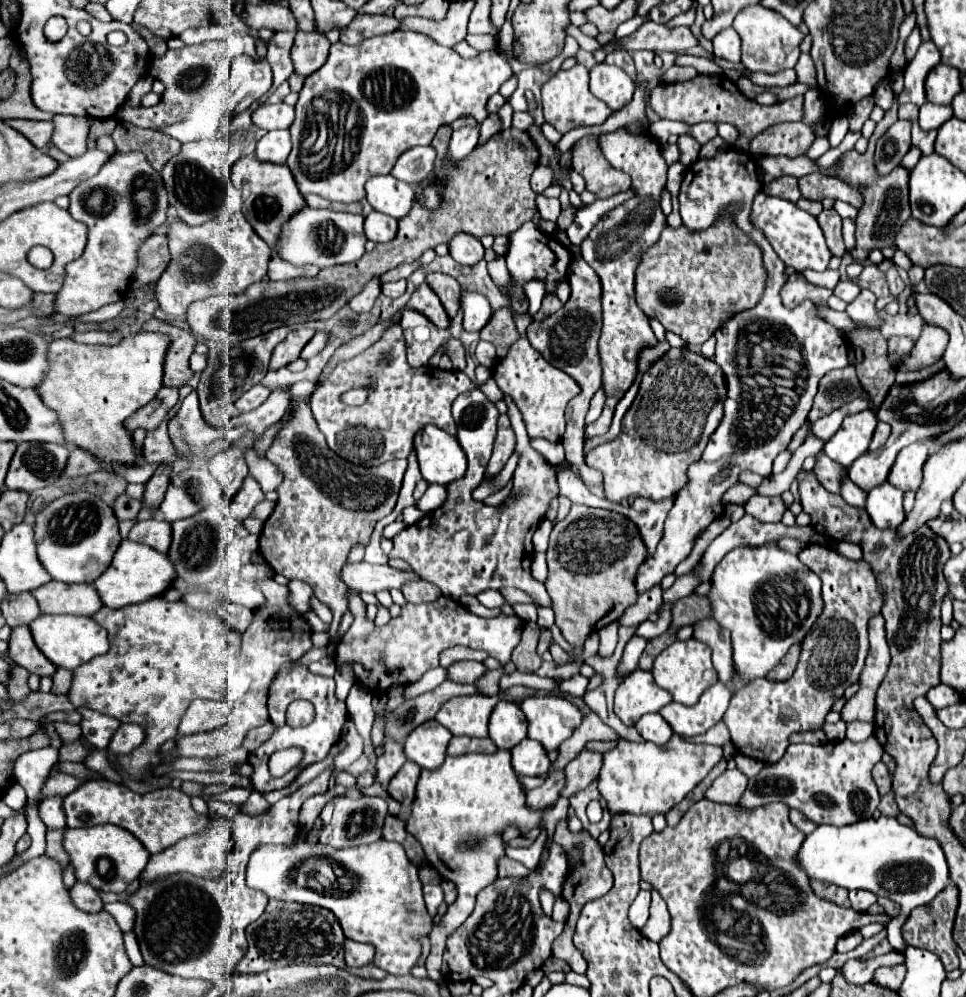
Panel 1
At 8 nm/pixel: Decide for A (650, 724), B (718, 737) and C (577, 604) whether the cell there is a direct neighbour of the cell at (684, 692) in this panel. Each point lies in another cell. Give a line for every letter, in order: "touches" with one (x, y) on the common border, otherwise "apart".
A: apart
B: apart
C: apart

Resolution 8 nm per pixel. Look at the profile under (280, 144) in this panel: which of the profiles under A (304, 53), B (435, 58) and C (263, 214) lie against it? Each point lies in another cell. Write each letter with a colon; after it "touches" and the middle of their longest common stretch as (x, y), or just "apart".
A: apart
B: touches (291, 145)
C: touches (269, 161)

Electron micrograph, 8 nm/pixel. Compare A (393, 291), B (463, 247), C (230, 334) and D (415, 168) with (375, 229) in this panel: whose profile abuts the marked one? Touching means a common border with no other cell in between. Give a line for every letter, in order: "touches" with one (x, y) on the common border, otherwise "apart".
A: apart
B: apart
C: touches (390, 239)
D: apart

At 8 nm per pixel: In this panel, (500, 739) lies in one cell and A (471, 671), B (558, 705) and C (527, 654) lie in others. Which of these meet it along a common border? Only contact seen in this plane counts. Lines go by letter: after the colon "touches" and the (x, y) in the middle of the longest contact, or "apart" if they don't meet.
A: apart
B: touches (525, 718)
C: apart

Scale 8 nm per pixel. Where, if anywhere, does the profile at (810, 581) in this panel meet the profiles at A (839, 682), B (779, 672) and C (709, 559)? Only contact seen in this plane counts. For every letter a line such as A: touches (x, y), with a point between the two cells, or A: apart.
A: touches (820, 590)
B: touches (782, 658)
C: touches (738, 547)

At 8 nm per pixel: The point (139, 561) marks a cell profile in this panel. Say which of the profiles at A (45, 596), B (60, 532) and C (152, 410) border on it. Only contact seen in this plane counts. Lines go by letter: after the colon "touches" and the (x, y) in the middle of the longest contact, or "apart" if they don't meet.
A: touches (97, 594)
B: touches (109, 562)
C: apart

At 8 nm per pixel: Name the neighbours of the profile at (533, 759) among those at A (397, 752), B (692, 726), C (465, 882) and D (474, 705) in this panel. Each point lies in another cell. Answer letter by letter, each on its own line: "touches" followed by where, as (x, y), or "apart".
A: apart
B: apart
C: touches (511, 763)
D: apart

